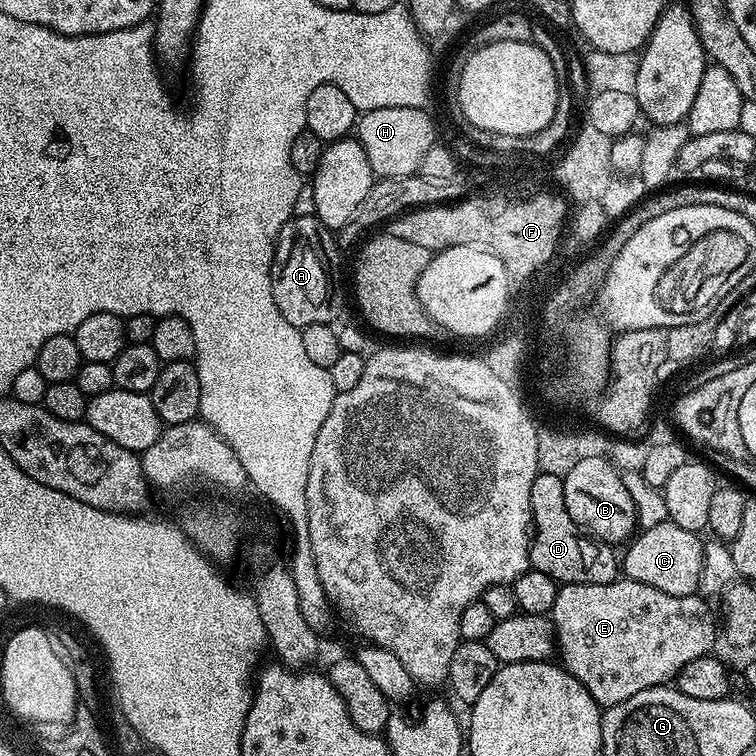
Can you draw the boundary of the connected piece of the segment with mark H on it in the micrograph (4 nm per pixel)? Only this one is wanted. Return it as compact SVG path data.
M386 106L357 115L354 138L366 152L373 177L411 176L419 173L426 152L438 140L436 124L426 113L424 108Z

